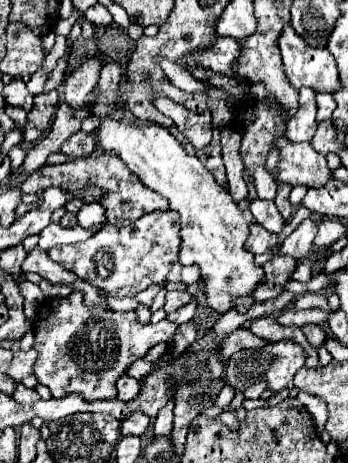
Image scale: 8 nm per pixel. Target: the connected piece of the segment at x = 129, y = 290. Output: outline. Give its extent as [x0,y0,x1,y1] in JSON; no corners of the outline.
[47,212,199,298]

